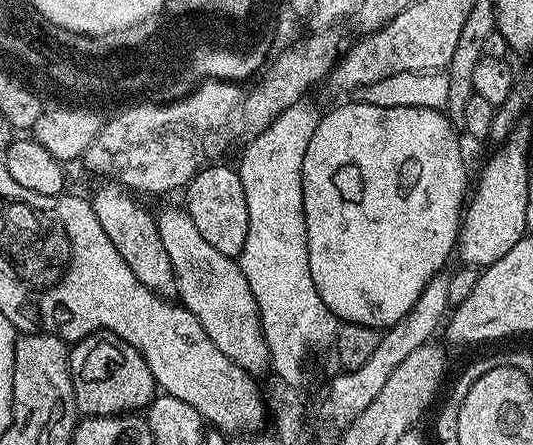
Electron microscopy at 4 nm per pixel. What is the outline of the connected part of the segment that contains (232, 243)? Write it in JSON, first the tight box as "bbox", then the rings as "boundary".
{"bbox":[183,166,249,259],"boundary":[[[202,166],[187,184],[189,192],[183,200],[191,221],[199,228],[199,234],[219,253],[237,259],[247,241],[249,218],[247,217],[247,193],[243,193],[240,170],[229,167]]]}

